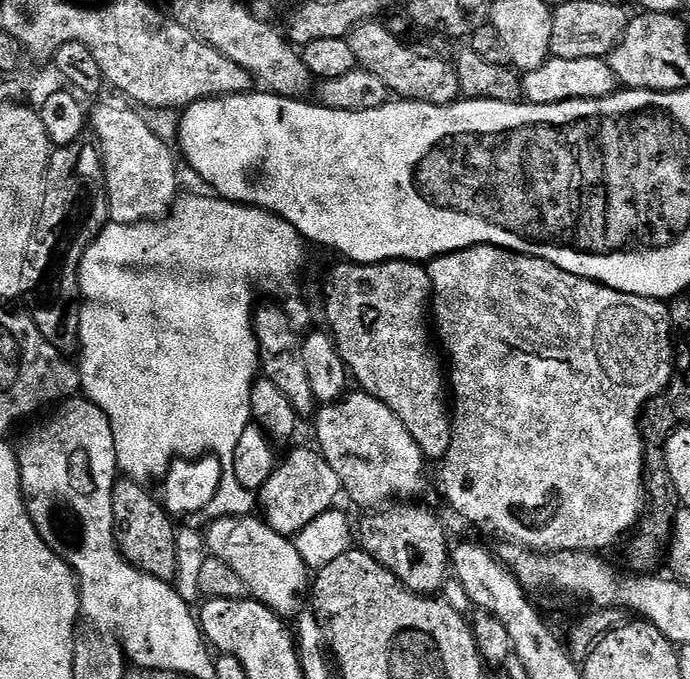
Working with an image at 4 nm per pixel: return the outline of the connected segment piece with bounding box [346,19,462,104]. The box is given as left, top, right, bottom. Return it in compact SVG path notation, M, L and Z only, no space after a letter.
M379 19L362 21L348 30L347 42L357 65L374 78L382 78L389 93L401 100L417 100L423 104L450 104L461 99L460 79L455 67L442 60L427 60L420 52L407 48Z

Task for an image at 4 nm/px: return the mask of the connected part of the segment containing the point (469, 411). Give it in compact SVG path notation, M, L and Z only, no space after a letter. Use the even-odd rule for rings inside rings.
M474 244L471 248L457 248L454 252L443 253L435 257L435 259L427 265L427 269L428 277L432 279L430 312L434 317L434 328L438 333L439 343L440 340L444 343L445 353L443 352L443 355L446 357L446 368L450 373L450 400L454 405L450 412L452 417L452 441L450 442L450 450L442 461L442 467L444 467L444 496L448 499L449 506L452 507L454 511L461 512L462 515L469 516L472 520L477 520L480 524L493 524L502 535L509 536L510 539L517 540L520 544L525 544L528 550L589 550L591 548L606 548L615 545L615 540L618 539L628 527L631 529L633 525L637 523L638 517L642 512L641 497L639 496L640 500L636 497L636 490L638 494L638 457L642 452L641 432L638 427L638 406L636 408L636 403L641 399L640 404L641 401L653 391L653 389L651 390L652 387L655 387L654 389L656 390L663 389L674 376L671 364L672 352L668 349L668 330L670 331L669 309L665 307L661 301L651 300L645 296L626 294L625 292L619 292L613 288L607 288L605 284L570 274L566 270L562 270L558 266L554 266L550 262L546 262L537 256L527 256L521 252L512 252L509 248L495 248L493 244ZM583 460L588 460L588 469L580 468L580 463L582 463Z

